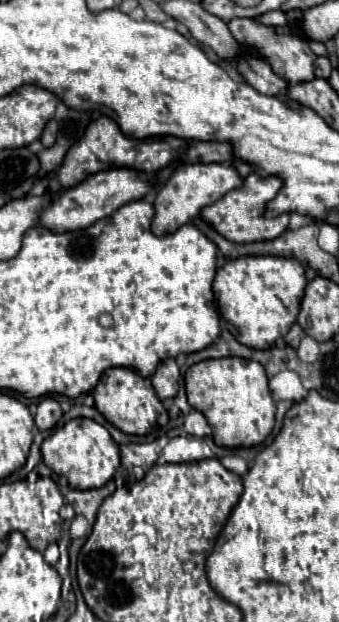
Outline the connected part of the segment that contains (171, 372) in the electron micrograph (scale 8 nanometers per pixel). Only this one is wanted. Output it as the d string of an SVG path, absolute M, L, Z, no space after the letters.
M165 359L159 363L155 375L151 377L153 381L153 387L157 389L157 395L161 399L167 399L167 397L175 397L177 395L177 389L179 389L179 367L175 363L175 359Z

